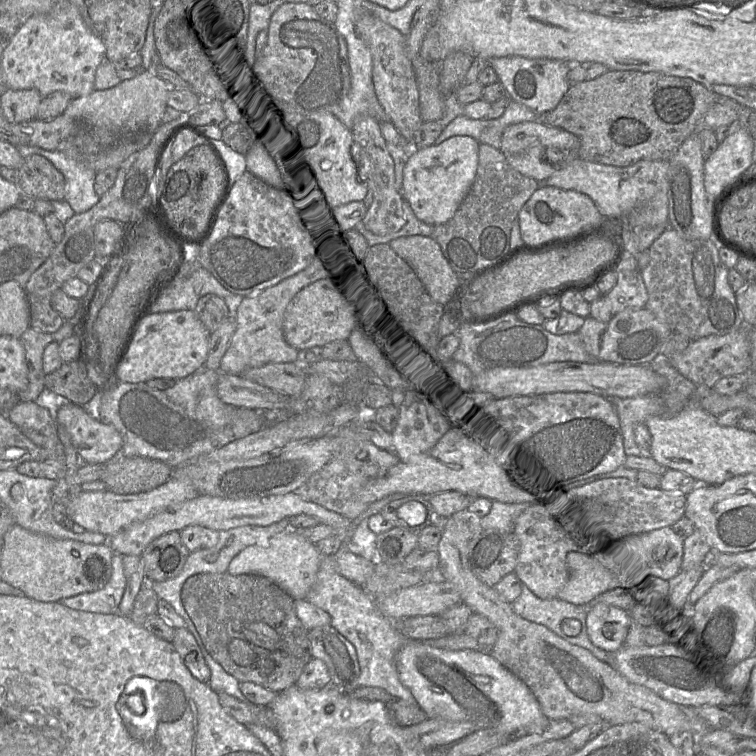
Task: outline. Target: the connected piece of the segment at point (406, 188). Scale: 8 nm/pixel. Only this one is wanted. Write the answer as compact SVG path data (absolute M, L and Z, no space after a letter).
M452 136L438 145L421 148L409 156L399 192L420 221L437 226L454 216L474 182L478 168L479 144L478 140L470 136Z

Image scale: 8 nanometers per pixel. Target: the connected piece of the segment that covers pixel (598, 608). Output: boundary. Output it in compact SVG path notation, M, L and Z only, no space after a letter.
M597 603L587 611L586 628L591 642L598 648L615 652L624 645L631 617L622 608Z

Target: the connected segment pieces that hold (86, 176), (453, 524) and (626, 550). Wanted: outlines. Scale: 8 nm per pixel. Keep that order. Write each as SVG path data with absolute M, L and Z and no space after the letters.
M16 146L23 157L41 155L50 160L65 178L65 200L75 213L83 213L98 203L100 196L94 189L96 174L93 169L60 151L49 151L36 146Z
M468 509L456 512L444 521L438 546L439 570L442 579L455 585L463 604L469 606L474 613L486 616L497 627L498 636L491 650L491 655L531 689L543 713L550 720L571 720L576 716L594 714L611 726L639 722L667 736L682 731L695 733L690 718L680 709L680 705L662 699L643 685L630 682L612 666L596 658L587 649L567 642L541 624L520 617L514 612L511 604L498 594L495 587L482 582L471 571L467 558L469 542L482 531L480 521L481 519Z
M670 527L643 533L600 550L575 550L567 556L569 579L557 599L581 605L617 586L643 580L670 581L680 572L684 539Z

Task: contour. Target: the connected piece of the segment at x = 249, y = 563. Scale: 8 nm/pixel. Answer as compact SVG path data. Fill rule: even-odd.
M289 528L265 544L255 544L243 549L231 560L227 571L231 575L255 574L266 577L294 600L306 599L315 582L321 560L322 554L316 545L299 531Z

